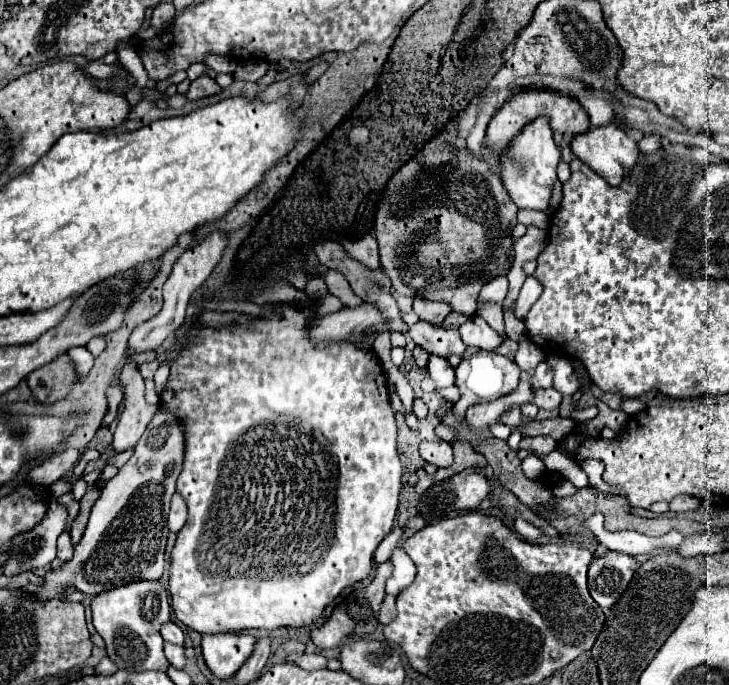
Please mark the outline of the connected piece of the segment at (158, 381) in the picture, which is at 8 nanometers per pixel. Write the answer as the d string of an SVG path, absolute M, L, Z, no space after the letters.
M167 362L161 363L154 375L154 383L159 397L168 381L169 375L170 365Z

